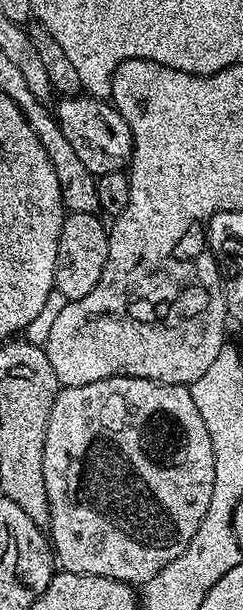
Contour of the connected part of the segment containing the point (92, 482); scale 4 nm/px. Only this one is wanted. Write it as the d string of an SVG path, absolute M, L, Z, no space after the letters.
M109 377L96 383L84 383L84 387L68 385L59 388L46 420L42 462L44 487L48 487L50 504L48 536L57 564L67 573L107 577L135 587L145 585L148 579L152 579L152 575L160 575L160 571L164 571L164 567L168 567L172 559L184 555L188 543L192 543L192 535L196 535L196 527L200 527L200 519L204 519L204 511L208 511L208 503L212 500L212 483L216 479L212 439L208 435L208 427L204 427L204 419L200 419L200 411L196 411L196 403L192 403L189 388L185 385L165 385L139 377Z

